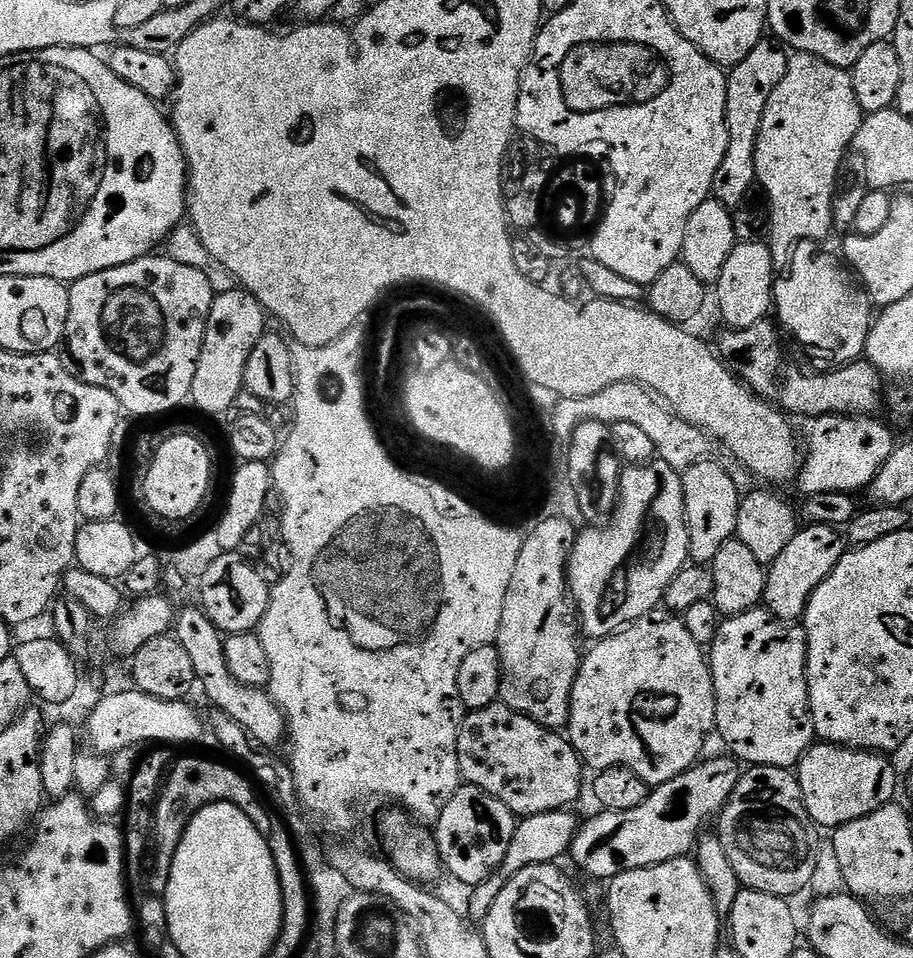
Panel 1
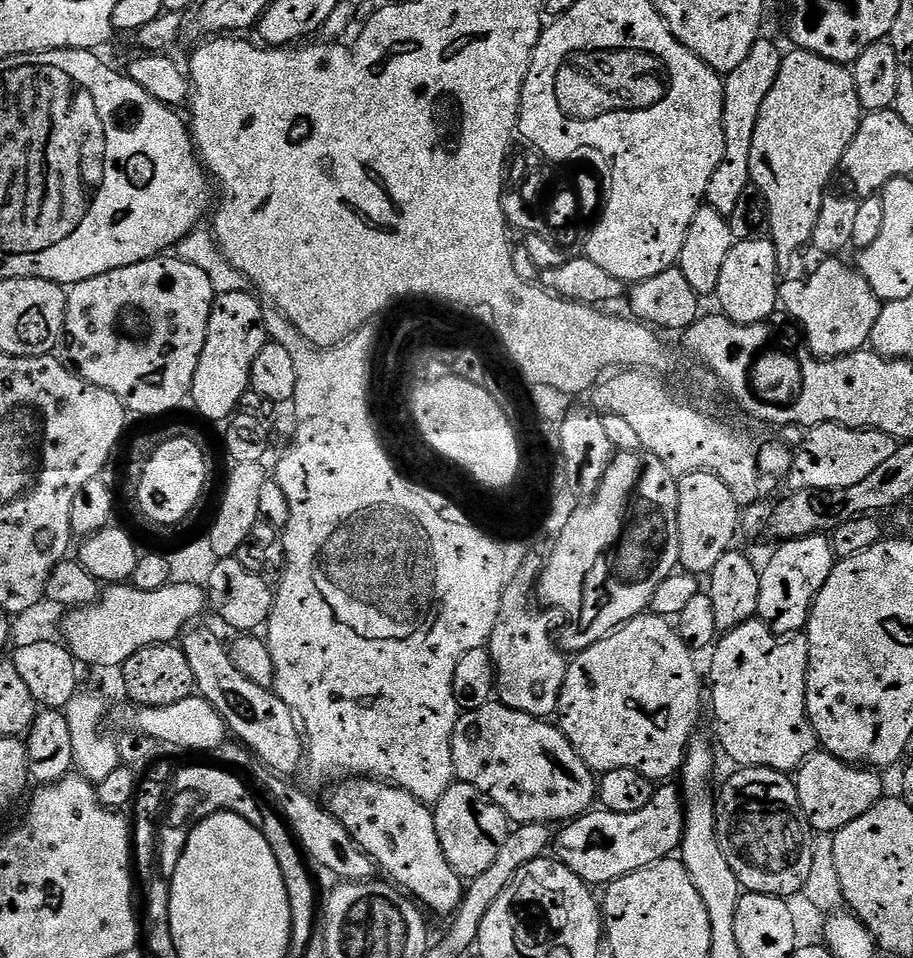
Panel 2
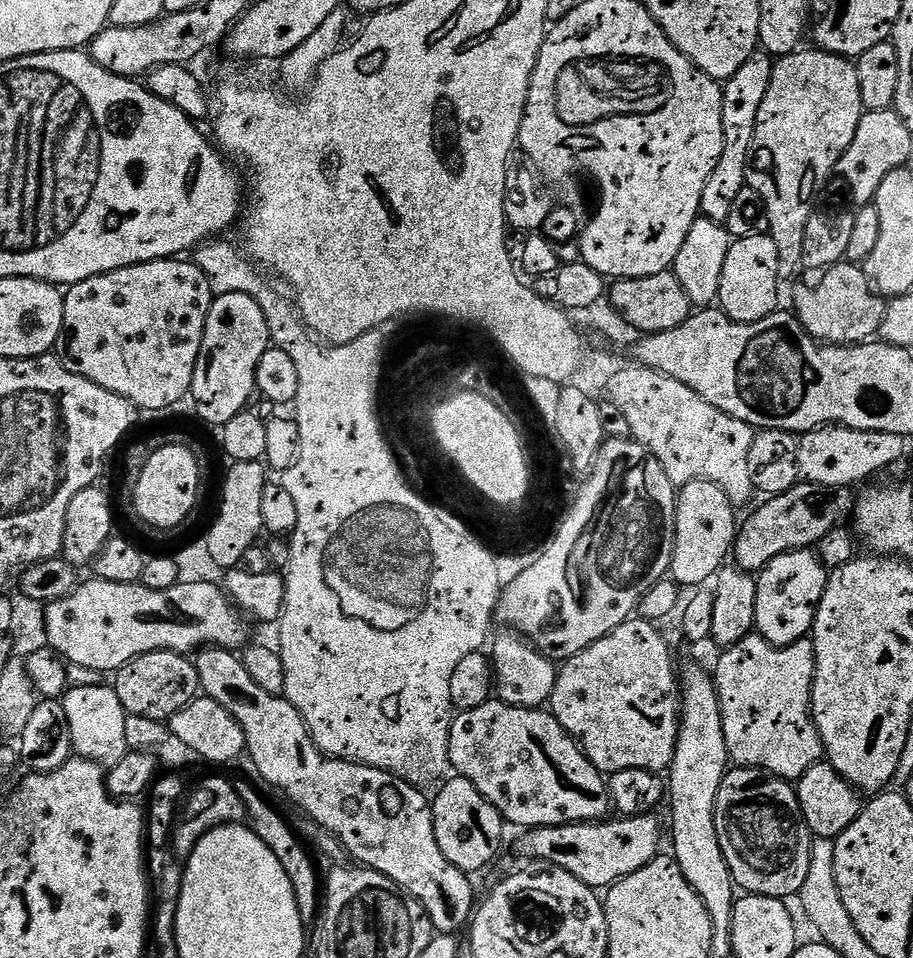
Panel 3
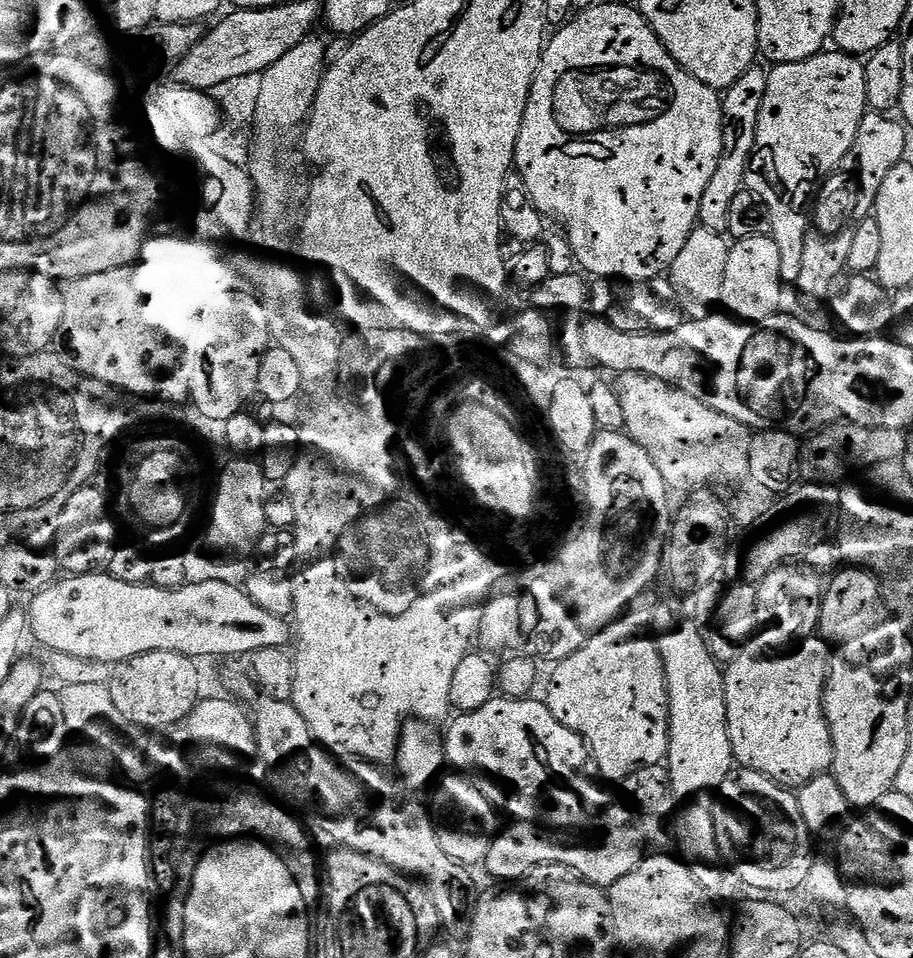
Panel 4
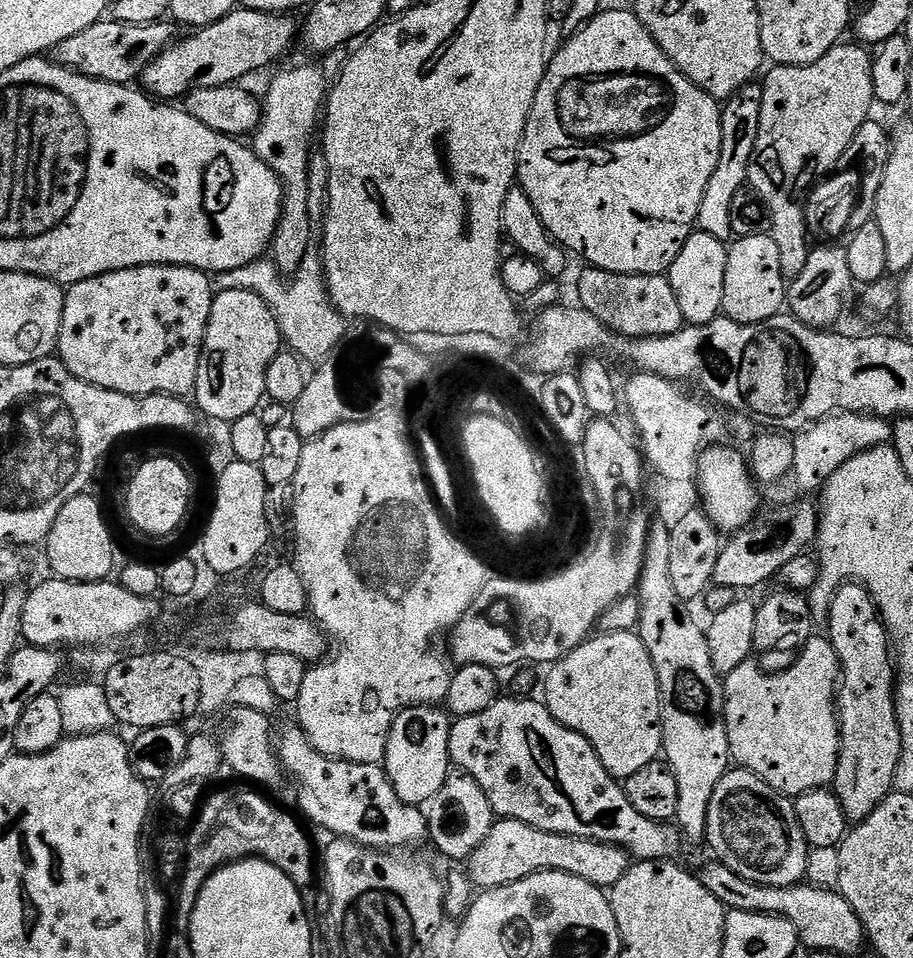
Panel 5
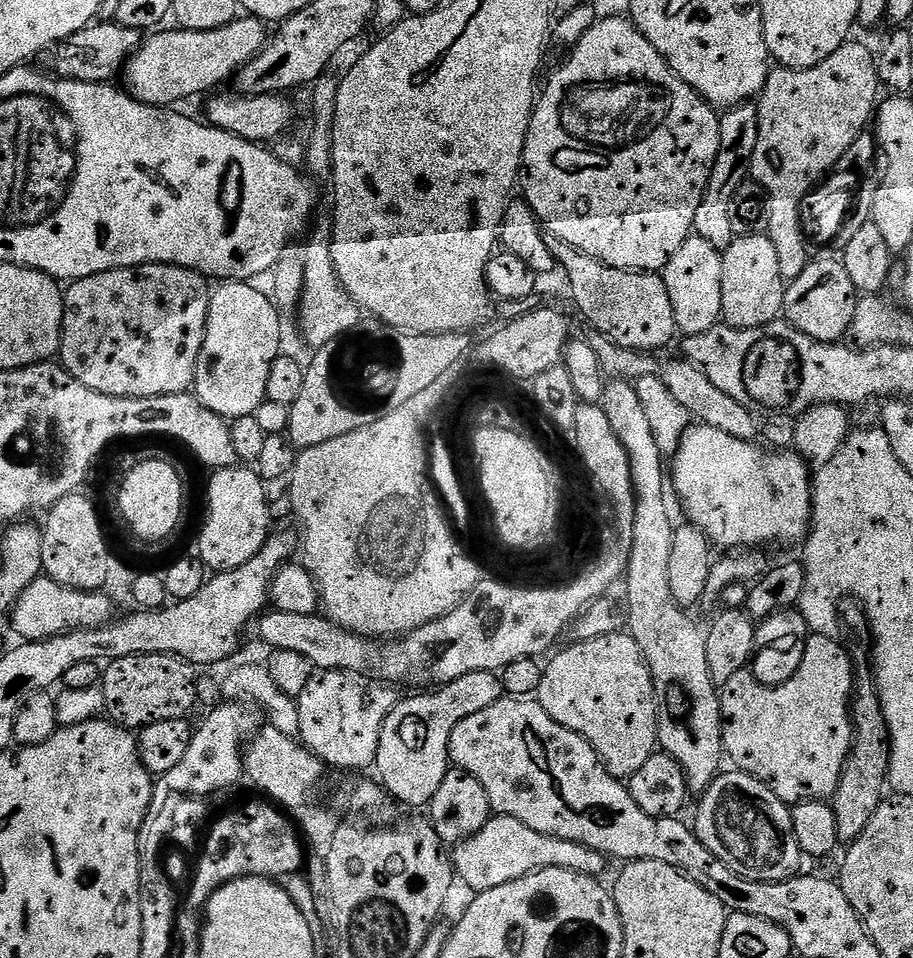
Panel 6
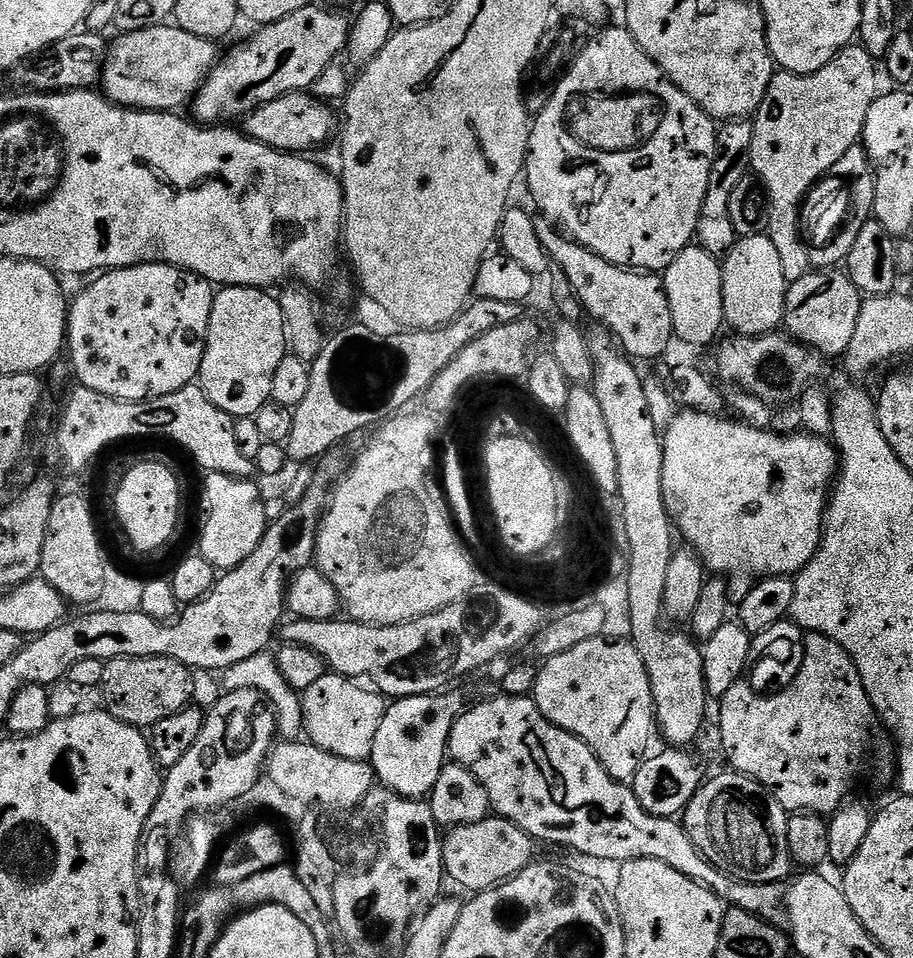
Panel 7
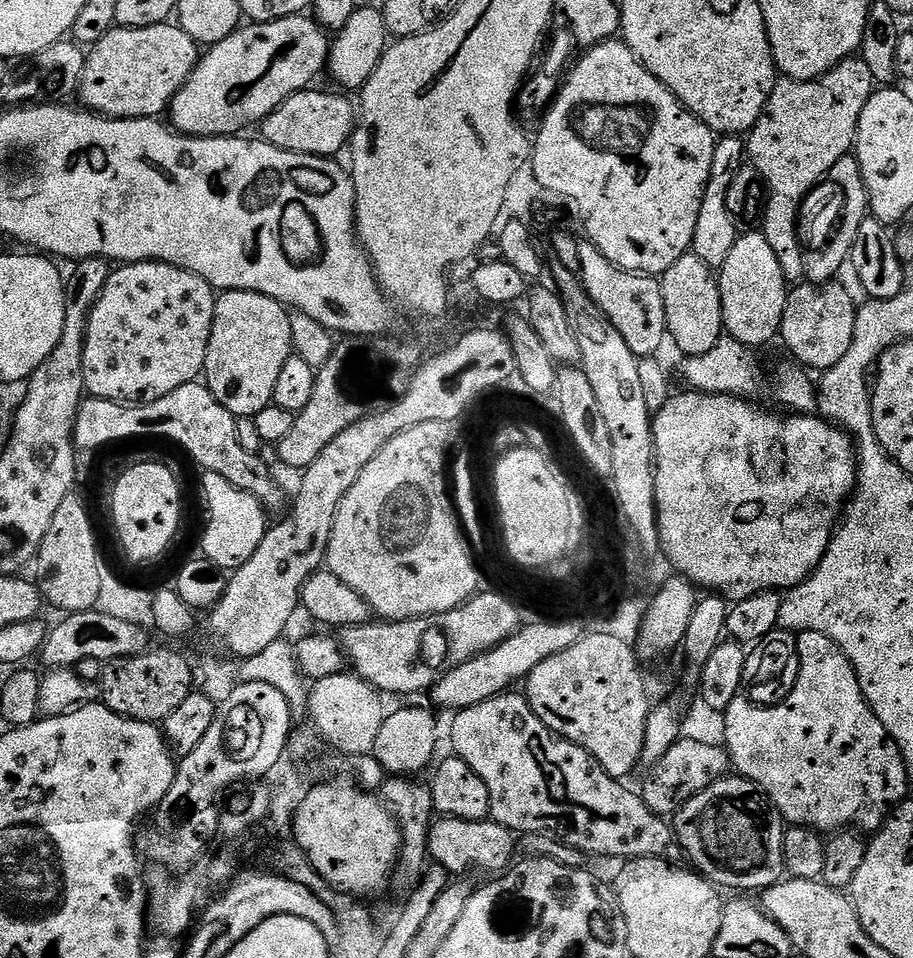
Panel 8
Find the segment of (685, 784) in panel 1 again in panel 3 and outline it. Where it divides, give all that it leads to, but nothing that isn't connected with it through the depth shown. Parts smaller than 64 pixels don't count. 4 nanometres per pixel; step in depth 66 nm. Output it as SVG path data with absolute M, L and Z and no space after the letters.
M655 815L625 816L623 818L605 819L603 822L589 822L586 824L559 824L553 828L530 828L523 833L520 848L529 852L536 860L548 860L551 867L561 868L574 874L586 886L597 890L607 890L622 878L642 870L651 860L655 860L660 848L660 824Z

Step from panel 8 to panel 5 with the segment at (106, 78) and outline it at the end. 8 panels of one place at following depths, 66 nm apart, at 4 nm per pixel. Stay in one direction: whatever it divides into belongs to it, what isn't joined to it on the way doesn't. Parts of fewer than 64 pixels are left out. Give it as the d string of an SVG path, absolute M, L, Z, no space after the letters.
M237 7L226 18L214 22L209 28L202 28L188 34L185 40L177 39L165 48L164 53L144 71L142 88L145 93L164 102L176 102L187 97L193 88L227 88L235 85L243 76L260 72L267 64L272 64L292 43L298 40L298 20L292 14L259 12L249 8Z

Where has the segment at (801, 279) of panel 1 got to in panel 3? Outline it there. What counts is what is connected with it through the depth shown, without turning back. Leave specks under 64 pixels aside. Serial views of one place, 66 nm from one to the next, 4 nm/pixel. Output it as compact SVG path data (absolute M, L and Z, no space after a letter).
M843 260L829 267L822 275L822 280L814 287L798 286L794 290L794 314L800 324L816 340L829 344L859 344L873 339L881 328L887 312L887 301L880 296L868 279L864 270L849 260Z

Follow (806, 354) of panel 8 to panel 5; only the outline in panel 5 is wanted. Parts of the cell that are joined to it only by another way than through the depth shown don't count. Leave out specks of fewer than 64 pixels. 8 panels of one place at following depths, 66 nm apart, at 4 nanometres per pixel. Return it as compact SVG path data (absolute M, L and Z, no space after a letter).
M820 244L816 247L809 251L802 274L789 283L786 304L796 320L810 328L826 330L839 320L846 298L851 296L856 283L850 274L847 247L840 244Z

